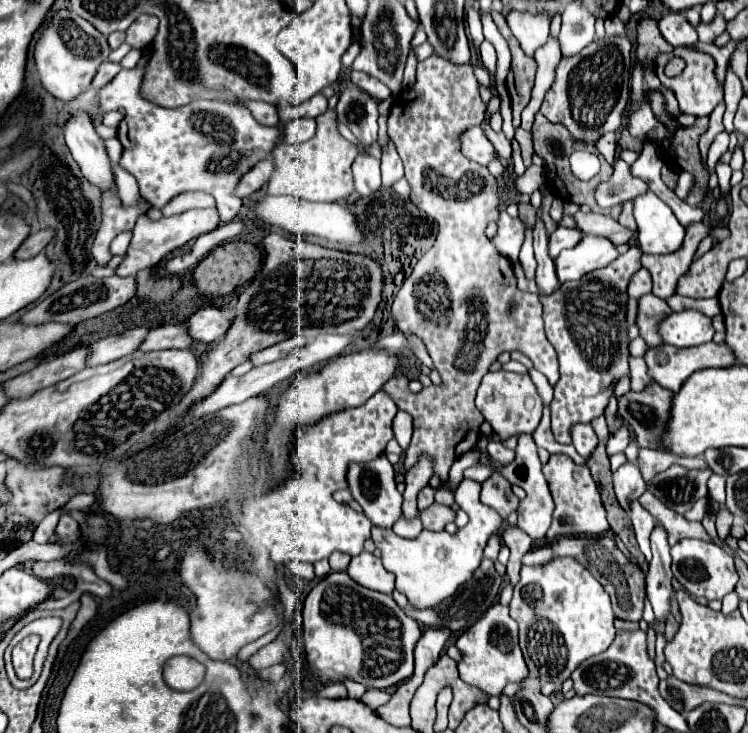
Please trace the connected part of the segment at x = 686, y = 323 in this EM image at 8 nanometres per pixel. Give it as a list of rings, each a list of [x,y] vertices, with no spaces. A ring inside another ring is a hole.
[[[684,309],[672,315],[666,315],[658,325],[660,337],[664,343],[676,347],[696,347],[712,341],[714,327],[712,319],[700,311]]]

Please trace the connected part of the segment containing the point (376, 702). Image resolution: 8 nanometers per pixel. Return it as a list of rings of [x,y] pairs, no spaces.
[[[368,689],[368,691],[360,697],[360,701],[362,701],[366,707],[370,707],[370,709],[376,709],[376,707],[384,705],[386,699],[388,699],[388,695],[374,695],[374,689]]]

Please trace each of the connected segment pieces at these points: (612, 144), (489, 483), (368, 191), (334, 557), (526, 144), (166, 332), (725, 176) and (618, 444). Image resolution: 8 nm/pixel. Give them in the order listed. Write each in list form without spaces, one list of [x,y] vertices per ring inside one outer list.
[[[606,133],[606,135],[602,135],[600,139],[598,139],[598,143],[596,143],[596,149],[604,155],[604,159],[612,165],[614,163],[614,159],[616,159],[616,135],[614,133]]]
[[[492,475],[490,479],[486,479],[482,483],[480,501],[484,505],[496,509],[500,513],[500,517],[508,517],[510,511],[518,509],[518,497],[512,493],[510,483],[500,475]]]
[[[360,153],[352,165],[356,193],[368,197],[380,189],[380,159]]]
[[[332,553],[328,561],[330,561],[332,571],[346,571],[346,567],[348,567],[348,563],[350,563],[350,555],[344,555],[344,553]]]
[[[518,127],[516,129],[516,141],[518,141],[520,149],[522,149],[524,165],[530,167],[532,165],[532,153],[534,153],[534,149],[532,149],[532,133],[530,131],[524,131],[522,127]]]
[[[164,325],[164,327],[150,329],[138,351],[154,351],[154,349],[170,349],[170,347],[190,349],[194,341],[188,335],[184,335],[182,329],[184,329],[182,325]]]
[[[718,161],[718,163],[716,163],[716,175],[718,175],[718,181],[720,181],[720,191],[722,191],[722,195],[728,195],[728,191],[730,191],[730,175],[732,175],[730,165]]]
[[[620,429],[614,435],[610,435],[610,439],[606,443],[606,455],[612,457],[616,453],[622,453],[626,447],[628,447],[628,431]]]

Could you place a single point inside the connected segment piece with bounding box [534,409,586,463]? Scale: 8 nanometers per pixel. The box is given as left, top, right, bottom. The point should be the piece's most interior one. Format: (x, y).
(543, 435)

